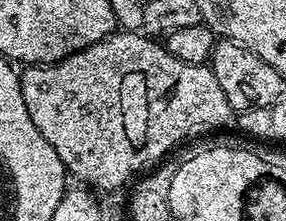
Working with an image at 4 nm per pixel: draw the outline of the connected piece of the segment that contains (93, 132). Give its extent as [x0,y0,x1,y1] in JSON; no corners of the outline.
[19,33,231,193]

